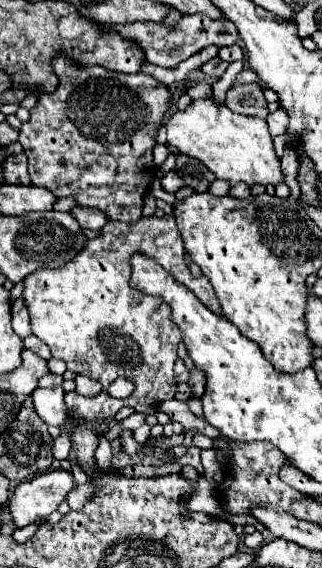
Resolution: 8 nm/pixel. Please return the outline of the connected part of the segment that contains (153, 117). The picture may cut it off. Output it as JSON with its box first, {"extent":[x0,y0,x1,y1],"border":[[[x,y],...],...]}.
{"extent":[18,59,172,223],"border":[[[70,59],[64,61],[58,89],[48,95],[38,95],[38,103],[34,105],[34,111],[30,111],[28,123],[24,123],[19,131],[18,141],[28,155],[32,185],[46,187],[56,197],[74,197],[82,207],[96,207],[112,221],[136,223],[142,217],[140,199],[144,201],[156,173],[152,149],[156,145],[158,127],[164,125],[172,107],[172,91],[146,73],[110,73],[100,65],[86,65],[82,75],[78,65]]]}

